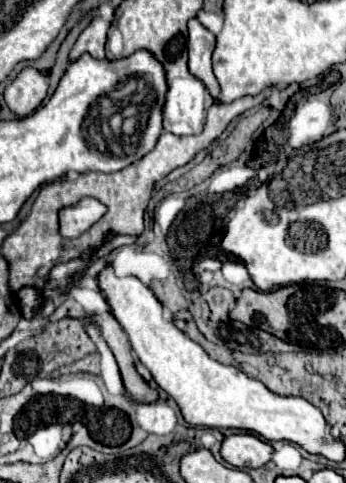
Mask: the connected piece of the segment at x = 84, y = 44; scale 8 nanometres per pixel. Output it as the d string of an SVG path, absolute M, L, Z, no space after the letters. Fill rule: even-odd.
M97 17L91 21L91 25L79 35L75 47L71 49L69 55L69 63L77 61L83 51L89 53L93 59L105 59L105 39L107 39L107 29L109 29L109 21Z

